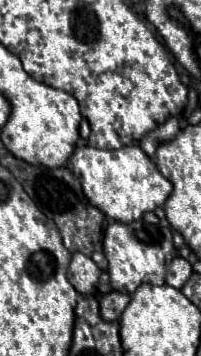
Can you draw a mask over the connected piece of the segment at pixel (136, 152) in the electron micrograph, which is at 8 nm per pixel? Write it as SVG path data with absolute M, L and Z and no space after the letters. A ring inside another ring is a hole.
M132 144L118 150L98 150L92 146L80 146L70 158L72 172L80 178L82 190L92 206L100 208L108 218L118 222L140 220L144 212L152 212L162 206L172 192L172 184L164 178L156 164L146 156L146 152Z

